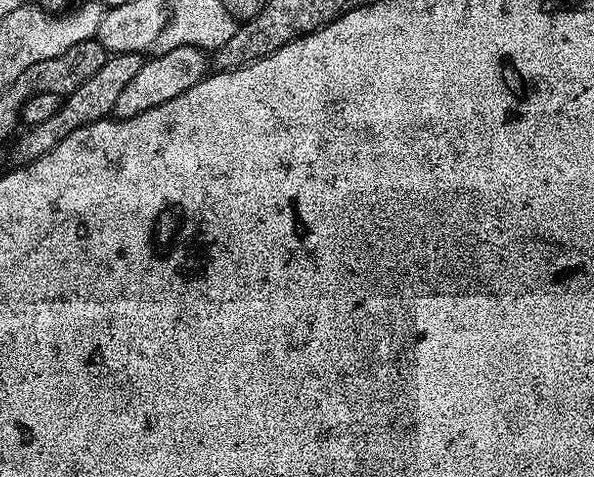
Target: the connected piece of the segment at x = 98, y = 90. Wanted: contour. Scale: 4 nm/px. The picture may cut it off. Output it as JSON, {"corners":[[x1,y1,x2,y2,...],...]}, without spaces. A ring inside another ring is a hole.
{"corners":[[135,53,110,54,106,58,105,64,90,79,83,81,83,85,79,85,79,89,75,89,70,95,62,98,59,113,55,113,49,120,28,128,24,132,26,135,17,143,16,162,24,165,35,161,46,155,51,149,55,149,55,145,59,145,59,141,63,141,63,137,71,137,71,133,75,133,75,129,83,129,83,125,91,125,100,119,110,118,115,109,115,101,119,101,123,88,135,78,135,73,139,73,142,62,142,56]]}

